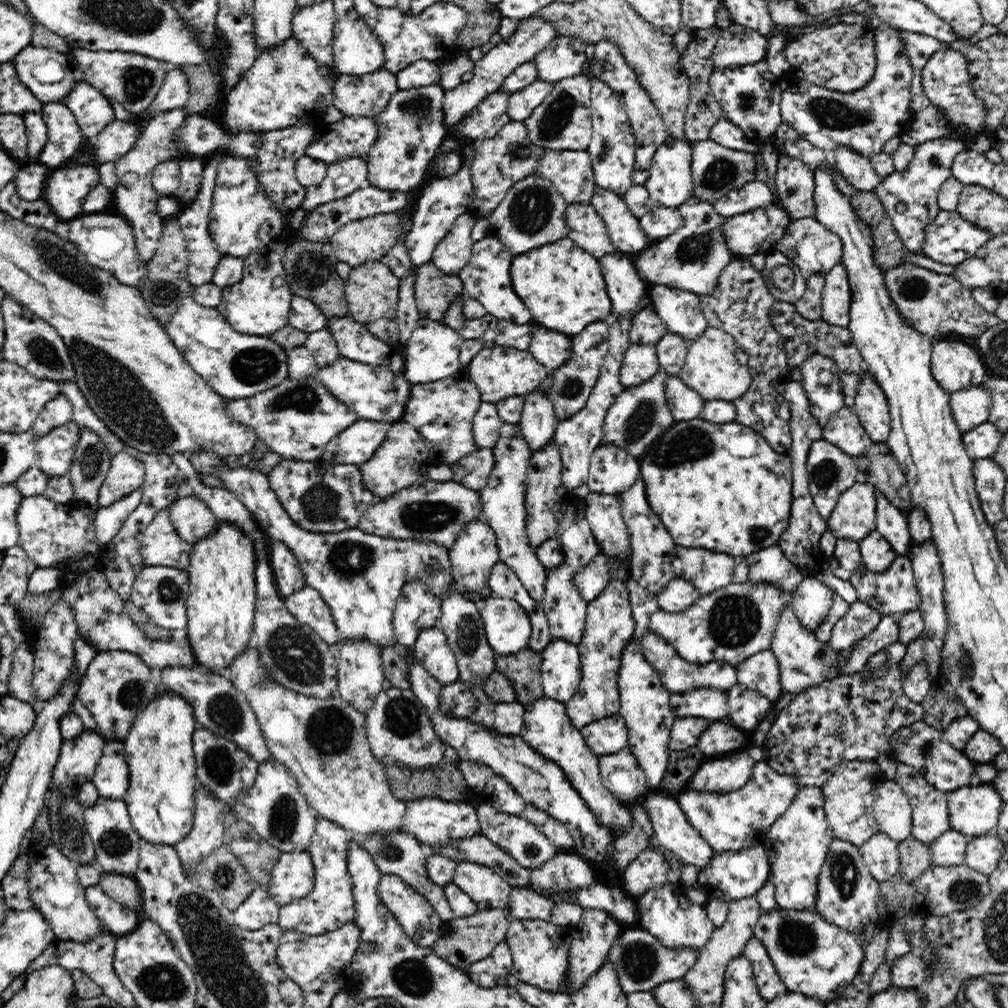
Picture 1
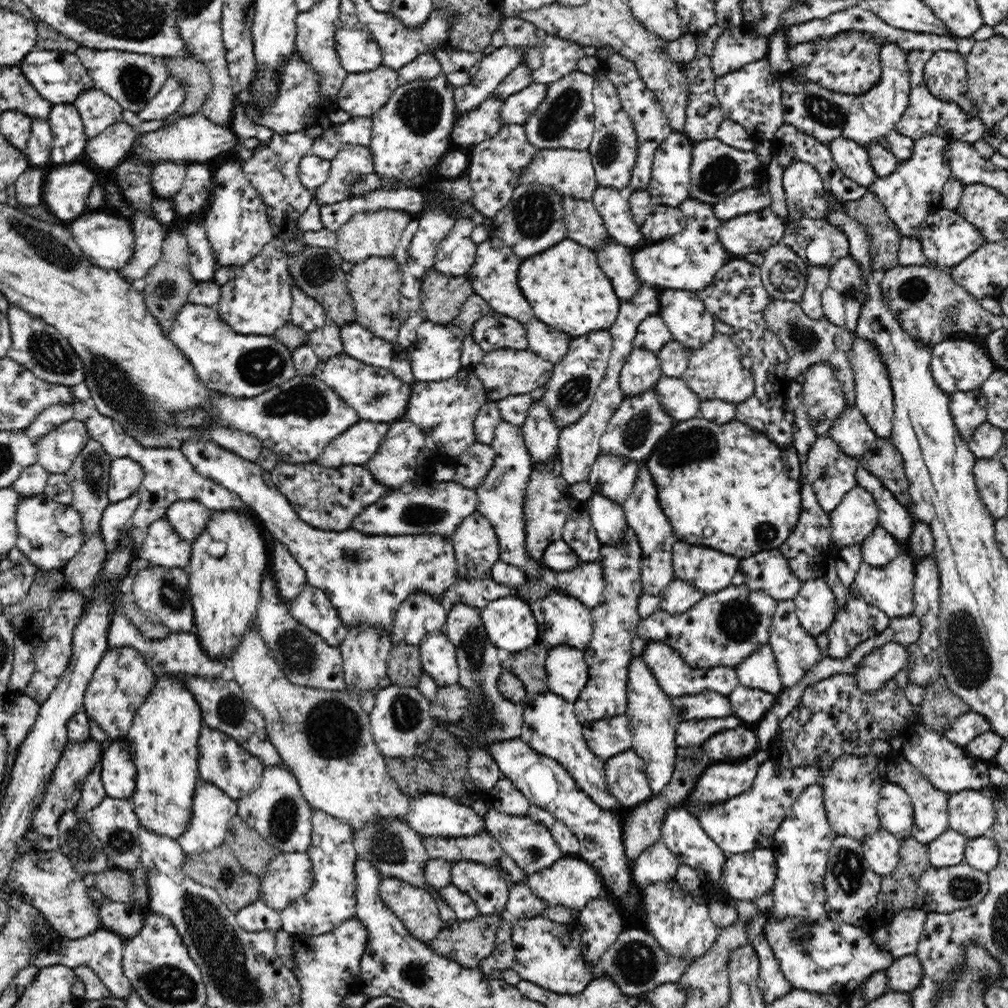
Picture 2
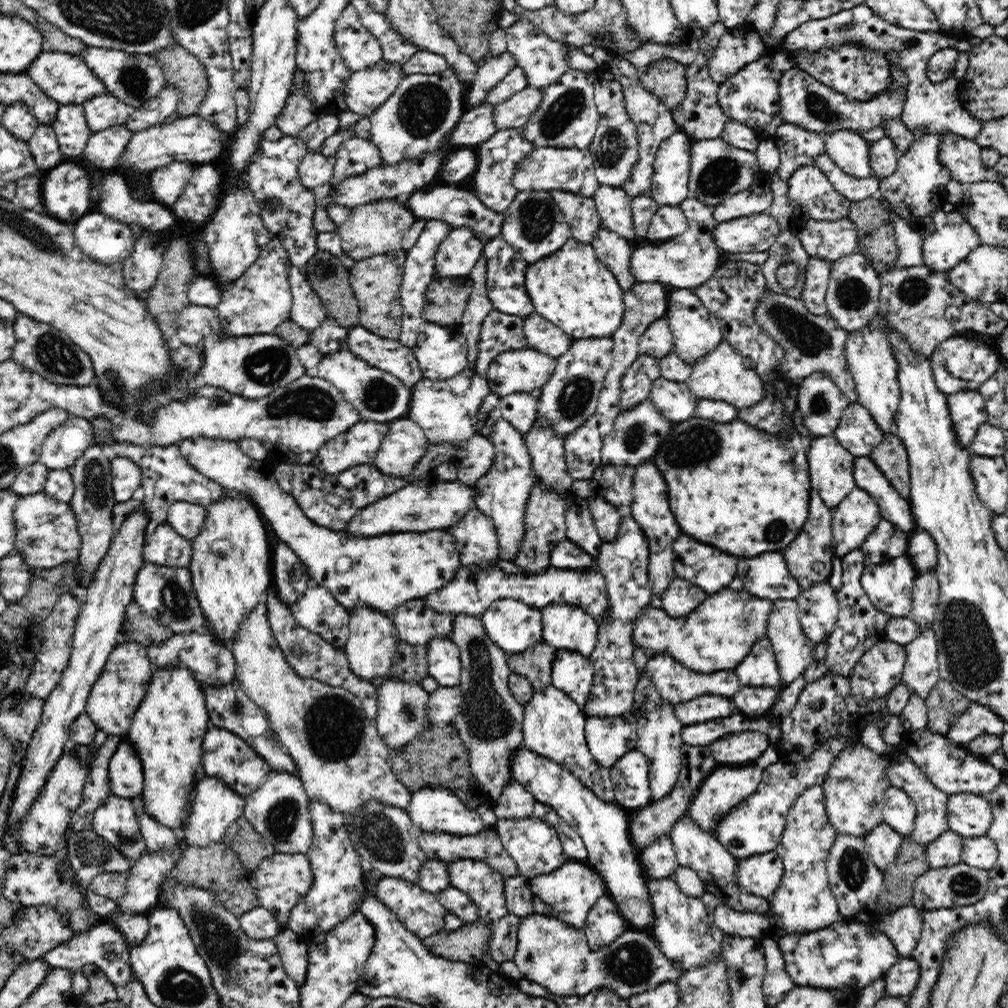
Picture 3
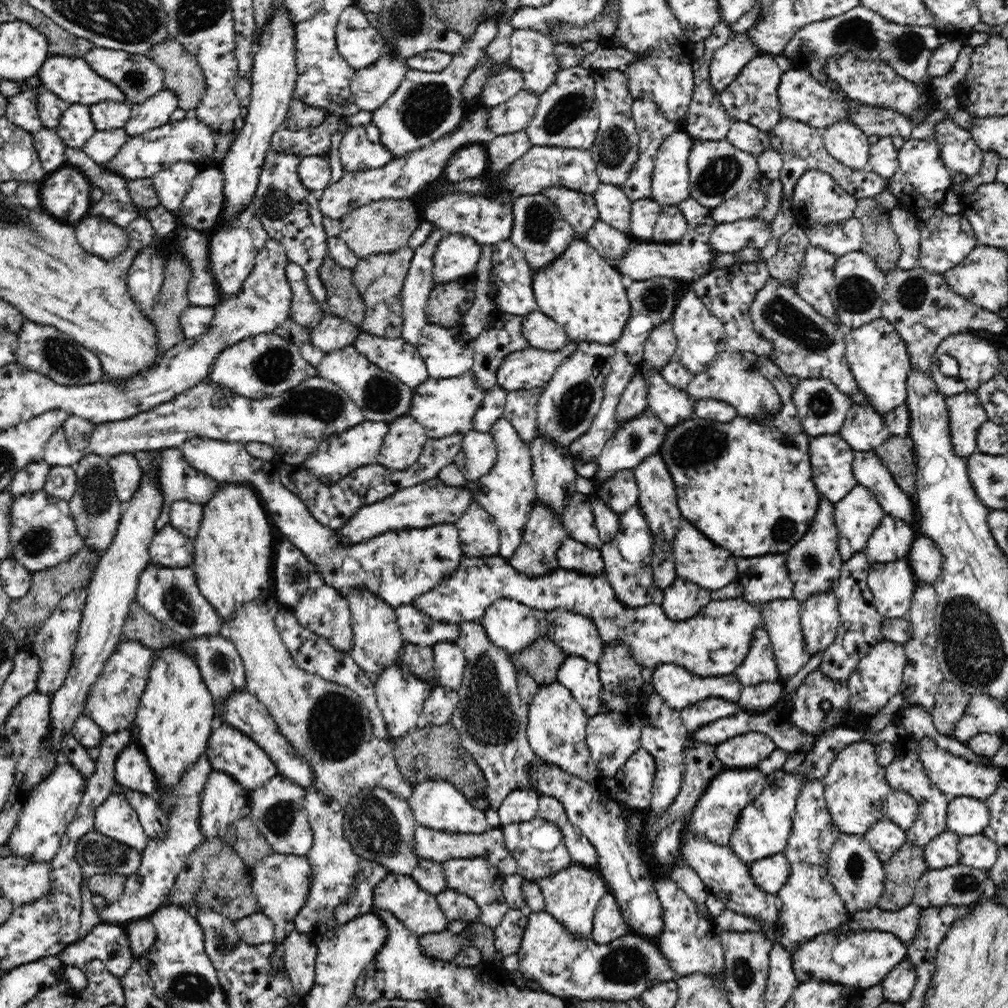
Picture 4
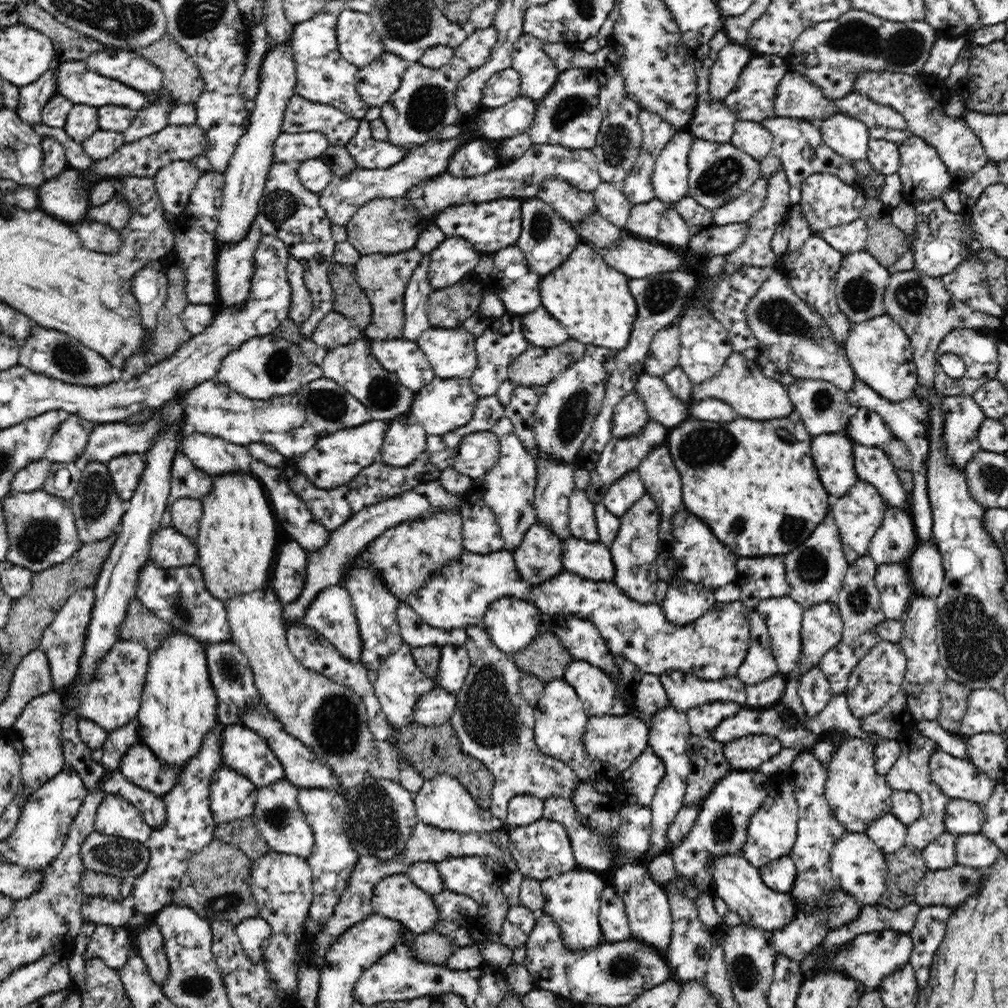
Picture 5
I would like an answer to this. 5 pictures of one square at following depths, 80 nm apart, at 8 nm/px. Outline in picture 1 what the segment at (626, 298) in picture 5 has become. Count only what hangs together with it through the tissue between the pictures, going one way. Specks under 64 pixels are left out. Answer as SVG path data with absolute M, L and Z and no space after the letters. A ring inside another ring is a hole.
M567 236L553 242L532 248L528 252L512 256L510 264L510 283L518 298L522 300L533 318L533 323L573 336L582 332L582 328L594 320L610 319L610 297L606 293L601 266L596 257L589 255L584 249Z

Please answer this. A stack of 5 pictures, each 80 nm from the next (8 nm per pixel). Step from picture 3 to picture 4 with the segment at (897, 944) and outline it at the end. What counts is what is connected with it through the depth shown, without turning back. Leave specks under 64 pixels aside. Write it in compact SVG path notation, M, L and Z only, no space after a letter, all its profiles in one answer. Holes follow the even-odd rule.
M910 904L898 911L884 911L875 907L868 912L847 914L841 930L877 930L894 934L908 948L918 936L920 914L923 910Z

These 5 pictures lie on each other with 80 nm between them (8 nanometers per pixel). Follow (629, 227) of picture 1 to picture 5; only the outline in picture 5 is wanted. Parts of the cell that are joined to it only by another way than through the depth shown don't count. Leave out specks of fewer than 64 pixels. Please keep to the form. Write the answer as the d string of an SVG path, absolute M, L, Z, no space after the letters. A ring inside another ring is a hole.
M602 181L592 194L600 216L624 230L632 205L622 187Z

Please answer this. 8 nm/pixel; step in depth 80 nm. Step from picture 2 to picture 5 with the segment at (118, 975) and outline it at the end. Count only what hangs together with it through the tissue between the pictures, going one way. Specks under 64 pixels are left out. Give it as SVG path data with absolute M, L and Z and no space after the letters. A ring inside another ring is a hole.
M97 925L84 952L84 961L98 958L108 967L119 971L127 965L130 950L132 936L127 927Z

